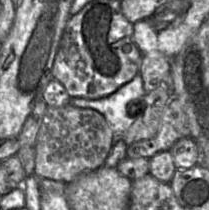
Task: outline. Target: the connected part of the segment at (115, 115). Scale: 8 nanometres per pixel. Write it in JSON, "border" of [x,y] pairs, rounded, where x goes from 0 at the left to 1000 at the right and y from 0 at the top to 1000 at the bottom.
{"border":[[[660,352],[622,390],[579,410],[541,448],[459,471],[340,467],[340,495],[483,538],[541,629],[541,686],[584,662],[646,571],[660,500],[694,457],[679,367]]]}

